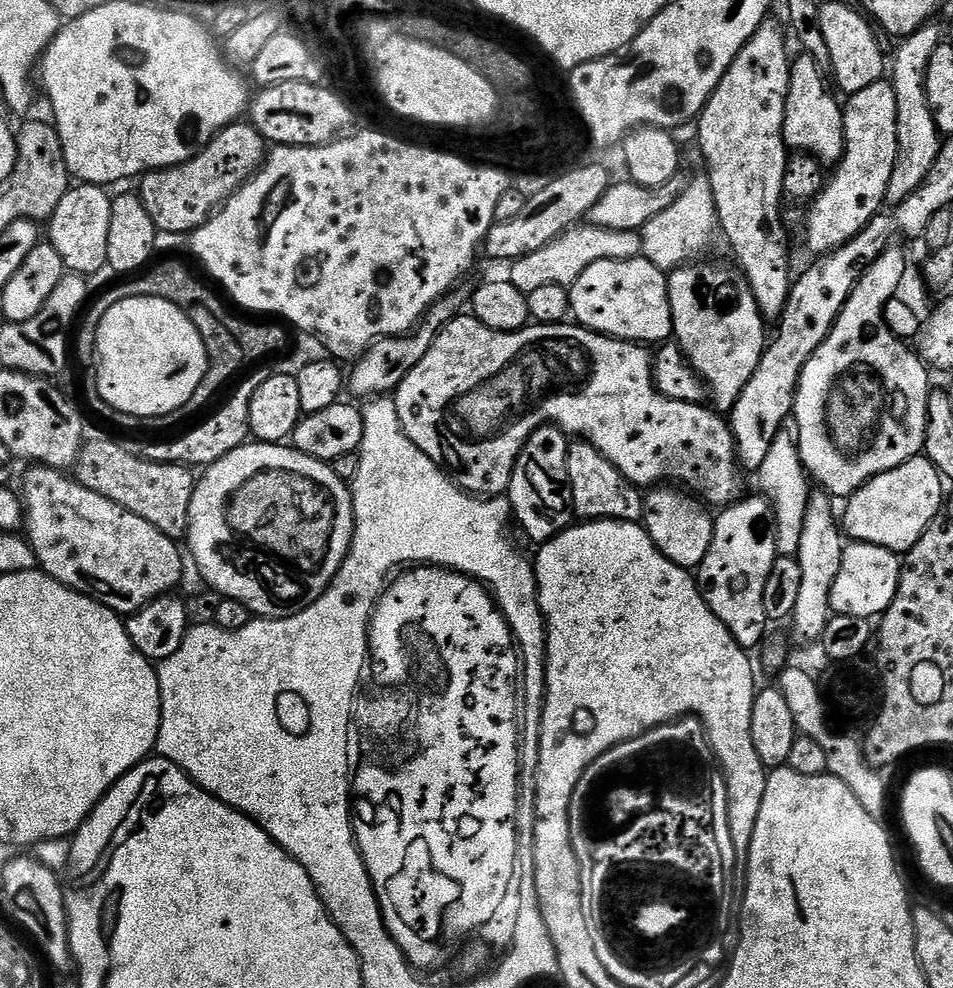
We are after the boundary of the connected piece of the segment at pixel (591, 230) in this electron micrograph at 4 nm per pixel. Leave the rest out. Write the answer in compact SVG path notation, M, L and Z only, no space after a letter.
M581 222L575 228L554 238L542 250L534 250L534 254L526 254L520 260L511 261L506 278L518 290L530 293L539 290L541 286L562 286L568 288L594 262L603 260L635 260L641 255L641 233L630 230L614 230L600 228L597 224Z

